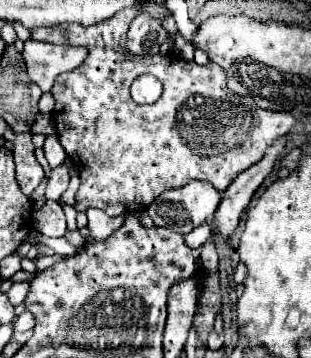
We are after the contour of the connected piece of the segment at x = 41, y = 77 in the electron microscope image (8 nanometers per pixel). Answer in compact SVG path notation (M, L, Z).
M36 40L24 44L24 62L28 78L40 86L42 92L50 92L58 74L78 68L86 60L86 48L80 46L54 46Z

